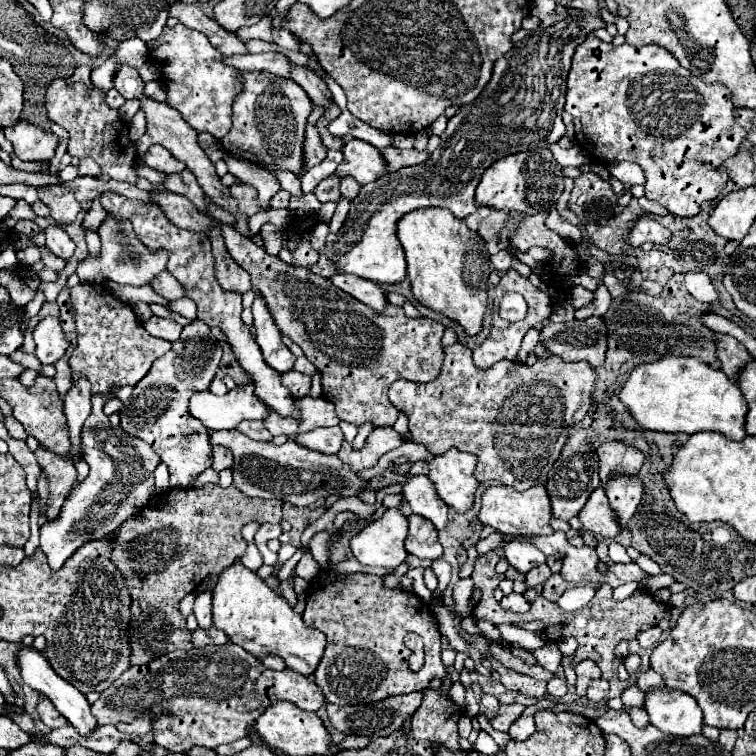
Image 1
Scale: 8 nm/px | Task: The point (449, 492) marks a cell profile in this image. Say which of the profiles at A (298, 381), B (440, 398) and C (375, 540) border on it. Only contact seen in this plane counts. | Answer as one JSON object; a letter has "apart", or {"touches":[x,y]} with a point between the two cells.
{"A":"apart","B":{"touches":[467,452]},"C":"apart"}

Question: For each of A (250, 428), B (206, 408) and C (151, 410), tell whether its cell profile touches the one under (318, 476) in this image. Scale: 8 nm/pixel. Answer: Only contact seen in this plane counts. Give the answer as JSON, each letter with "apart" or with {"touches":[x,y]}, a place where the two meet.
{"A":{"touches":[252,438]},"B":{"touches":[223,429]},"C":{"touches":[208,439]}}

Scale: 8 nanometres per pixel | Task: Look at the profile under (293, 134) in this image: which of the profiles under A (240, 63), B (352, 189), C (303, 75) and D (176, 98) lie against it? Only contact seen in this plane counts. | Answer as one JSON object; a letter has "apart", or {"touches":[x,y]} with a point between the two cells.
{"A":{"touches":[269,72]},"B":"apart","C":{"touches":[304,91]},"D":{"touches":[232,106]}}

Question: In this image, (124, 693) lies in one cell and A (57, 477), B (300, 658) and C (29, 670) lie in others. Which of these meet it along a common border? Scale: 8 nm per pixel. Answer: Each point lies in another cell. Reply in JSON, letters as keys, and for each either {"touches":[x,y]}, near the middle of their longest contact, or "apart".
{"A":"apart","B":{"touches":[244,650]},"C":{"touches":[94,715]}}

